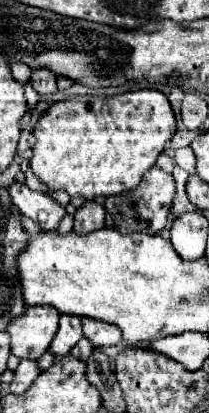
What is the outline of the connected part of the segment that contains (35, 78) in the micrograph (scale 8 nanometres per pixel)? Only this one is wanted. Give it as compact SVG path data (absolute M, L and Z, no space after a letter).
M33 69L33 75L31 75L31 85L33 89L39 93L39 97L45 101L51 93L57 91L57 79L55 75L51 75L49 69Z

